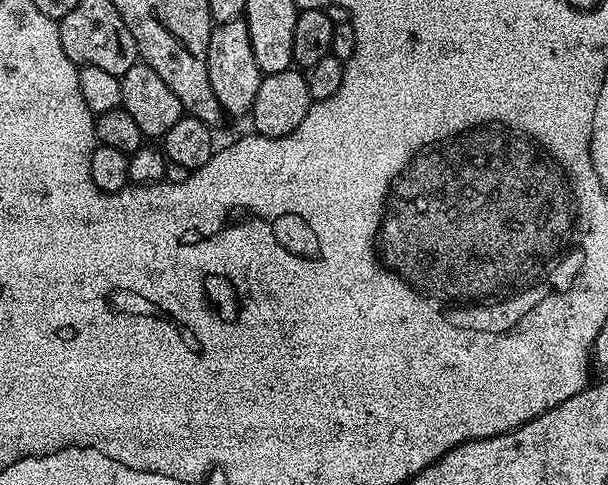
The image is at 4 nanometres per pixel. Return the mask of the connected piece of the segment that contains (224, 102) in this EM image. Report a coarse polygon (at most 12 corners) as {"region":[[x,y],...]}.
{"region":[[243,19],[214,24],[207,79],[222,110],[252,110],[263,74]]}

